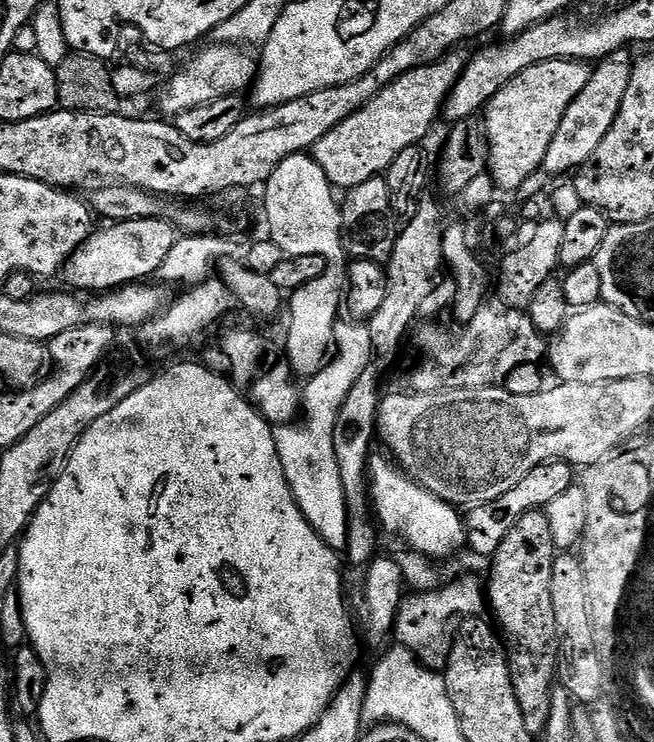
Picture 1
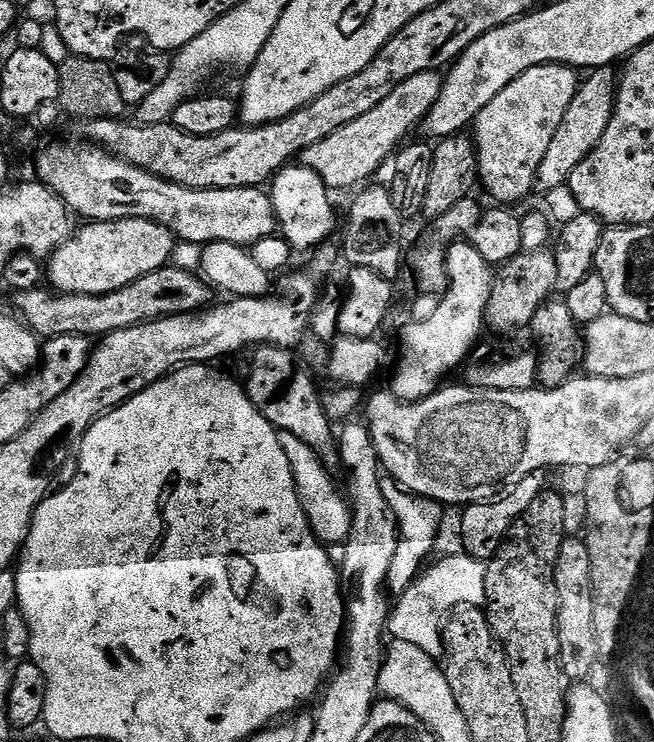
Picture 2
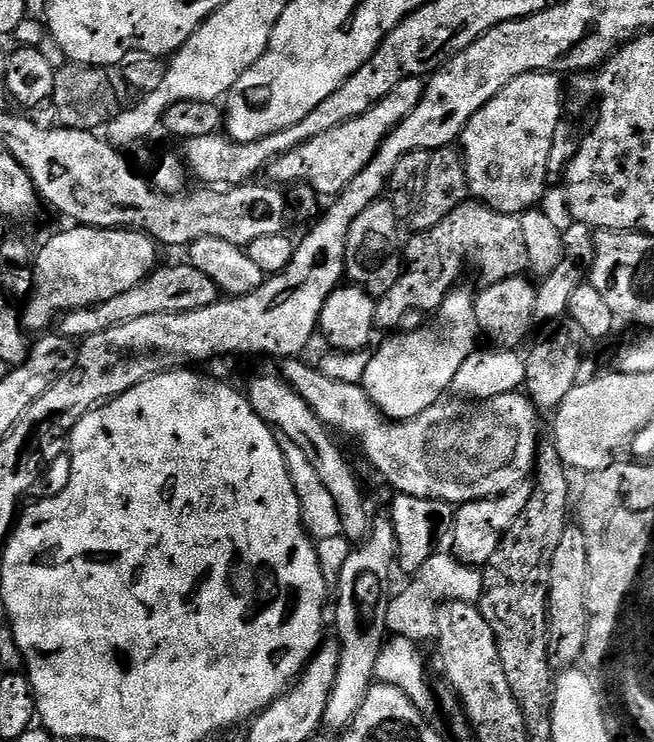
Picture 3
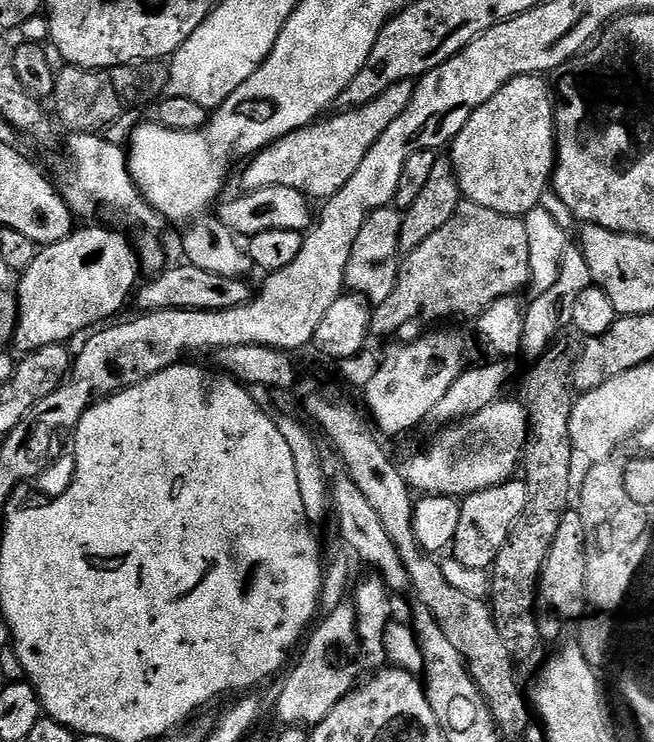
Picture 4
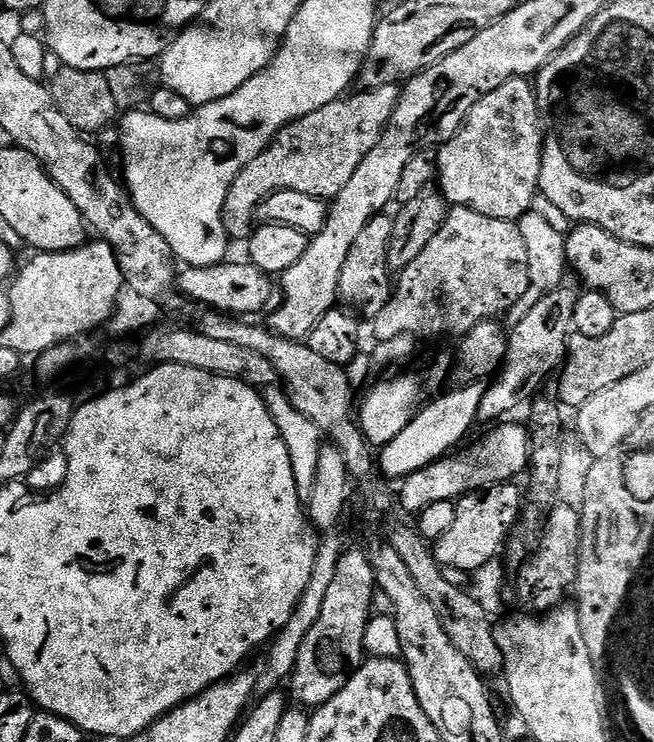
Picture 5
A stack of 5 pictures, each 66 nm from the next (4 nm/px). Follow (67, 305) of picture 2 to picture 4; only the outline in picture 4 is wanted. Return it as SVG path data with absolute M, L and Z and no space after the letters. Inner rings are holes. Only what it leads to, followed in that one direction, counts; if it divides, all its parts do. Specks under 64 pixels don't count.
M187 262L181 265L181 268L165 267L163 272L149 279L152 280L149 284L139 285L138 296L140 292L140 304L144 312L161 312L167 308L188 308L191 312L221 312L248 303L254 295L254 288L247 284L247 279L210 274L210 270L198 270L198 266Z

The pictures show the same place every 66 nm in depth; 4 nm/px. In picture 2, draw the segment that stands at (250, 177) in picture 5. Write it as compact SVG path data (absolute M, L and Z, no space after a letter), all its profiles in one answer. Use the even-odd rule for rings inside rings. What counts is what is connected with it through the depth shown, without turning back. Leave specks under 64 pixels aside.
M423 72L414 74L414 78L406 78L406 82L402 82L398 90L390 94L390 98L386 98L379 106L374 106L370 114L354 118L354 122L342 126L342 130L330 134L330 138L322 138L322 142L314 142L314 146L300 153L299 163L316 171L329 190L359 189L368 182L363 180L370 179L383 166L384 159L388 155L389 159L411 137L408 135L423 125L426 114L430 114L443 85L444 76L440 72Z

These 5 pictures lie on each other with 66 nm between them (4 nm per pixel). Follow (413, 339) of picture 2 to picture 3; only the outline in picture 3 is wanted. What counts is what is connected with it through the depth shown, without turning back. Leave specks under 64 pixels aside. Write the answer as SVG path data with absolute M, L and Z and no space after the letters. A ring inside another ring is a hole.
M456 286L420 329L385 335L385 340L375 345L376 353L364 368L362 387L368 391L374 406L378 406L389 420L409 420L422 414L422 410L441 403L462 362L477 351L476 339L482 336L476 317L477 293L462 287Z

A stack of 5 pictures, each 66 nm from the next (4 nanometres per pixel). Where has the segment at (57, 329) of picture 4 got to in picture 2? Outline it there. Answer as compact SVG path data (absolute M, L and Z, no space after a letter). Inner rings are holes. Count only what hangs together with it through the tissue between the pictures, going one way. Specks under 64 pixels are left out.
M126 219L126 220L116 220L114 223L102 223L100 221L93 221L83 225L82 230L77 229L69 240L62 245L62 247L56 249L55 252L49 257L46 266L46 278L52 282L51 287L57 292L65 292L70 296L88 294L90 296L105 296L110 294L114 290L122 290L122 286L130 286L130 282L137 281L140 277L145 277L146 274L153 273L154 270L165 267L170 261L172 253L174 252L174 247L176 245L175 236L168 228L162 227L161 224L152 223L148 219Z

